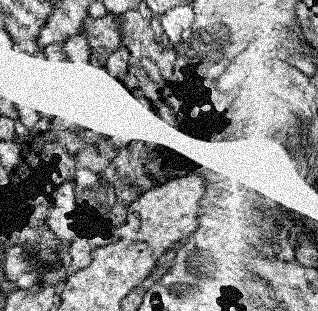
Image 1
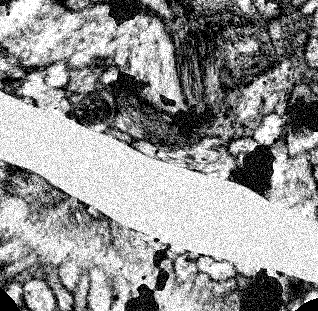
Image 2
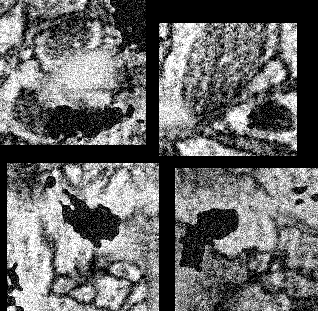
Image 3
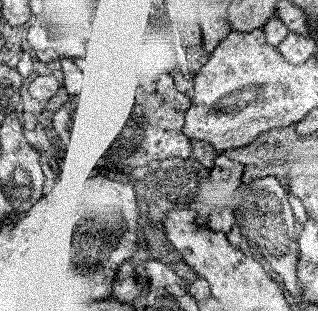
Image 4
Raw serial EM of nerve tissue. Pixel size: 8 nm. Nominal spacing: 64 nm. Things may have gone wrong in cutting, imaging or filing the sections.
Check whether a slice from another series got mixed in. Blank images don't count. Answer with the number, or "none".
none

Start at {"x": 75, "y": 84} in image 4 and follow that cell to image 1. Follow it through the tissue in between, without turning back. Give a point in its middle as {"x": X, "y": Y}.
{"x": 230, "y": 79}

